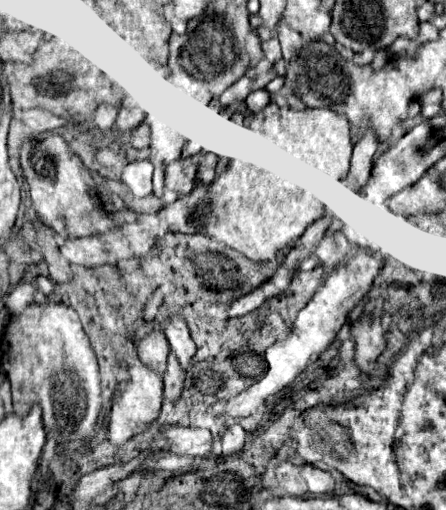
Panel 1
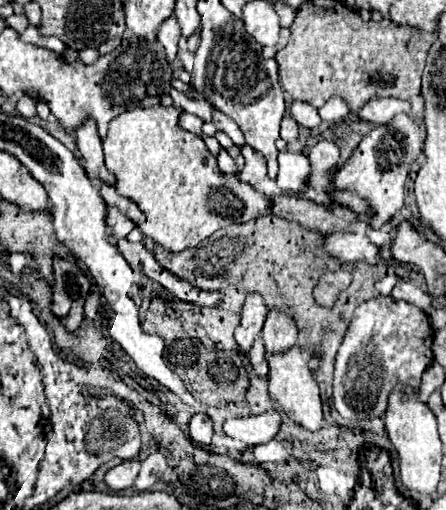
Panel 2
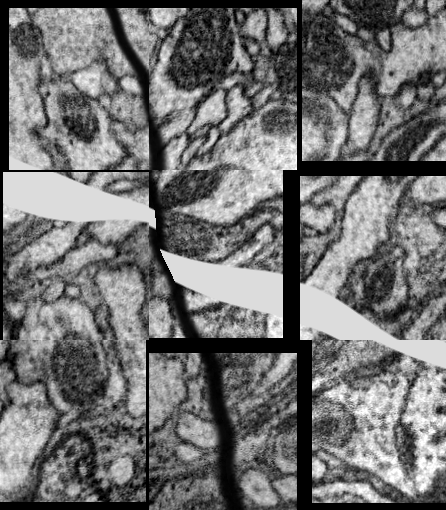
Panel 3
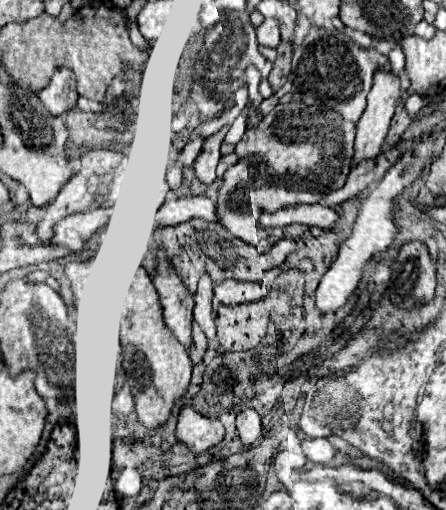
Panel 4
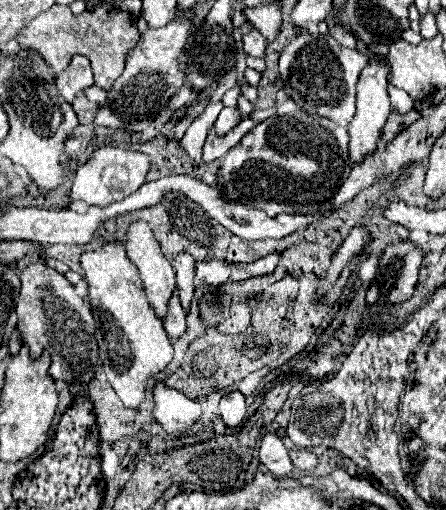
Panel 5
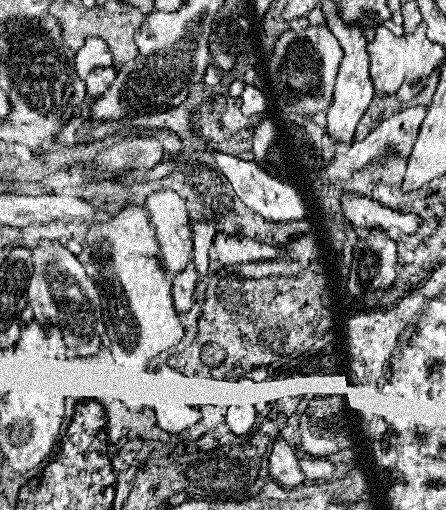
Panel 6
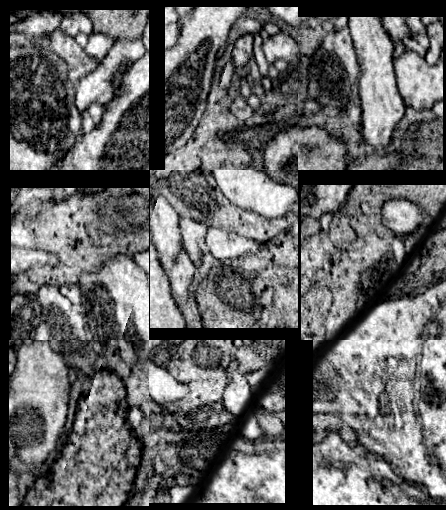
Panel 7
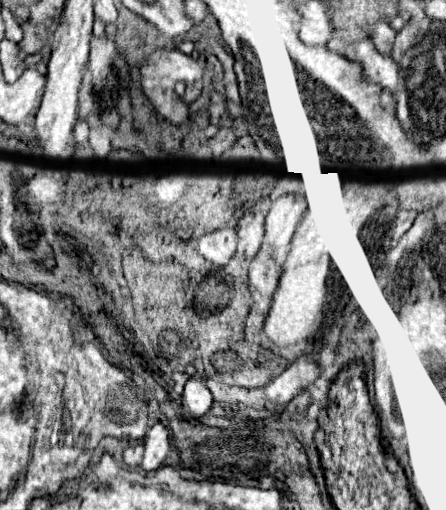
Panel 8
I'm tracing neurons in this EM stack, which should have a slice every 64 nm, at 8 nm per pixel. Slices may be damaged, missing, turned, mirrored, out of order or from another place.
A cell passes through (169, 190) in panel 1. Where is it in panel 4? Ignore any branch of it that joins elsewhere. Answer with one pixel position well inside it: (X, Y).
(205, 165)

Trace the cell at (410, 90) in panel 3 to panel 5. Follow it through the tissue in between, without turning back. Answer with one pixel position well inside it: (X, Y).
(400, 100)

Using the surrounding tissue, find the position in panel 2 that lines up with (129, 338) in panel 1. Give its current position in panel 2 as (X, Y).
(302, 328)

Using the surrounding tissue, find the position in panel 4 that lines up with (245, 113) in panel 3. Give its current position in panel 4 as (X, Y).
(260, 113)

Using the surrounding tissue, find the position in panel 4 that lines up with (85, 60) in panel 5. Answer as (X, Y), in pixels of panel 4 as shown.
(72, 69)

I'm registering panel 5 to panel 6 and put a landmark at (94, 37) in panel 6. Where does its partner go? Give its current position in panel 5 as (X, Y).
(80, 52)

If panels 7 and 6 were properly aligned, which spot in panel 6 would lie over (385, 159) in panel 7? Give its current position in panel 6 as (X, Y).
(349, 145)

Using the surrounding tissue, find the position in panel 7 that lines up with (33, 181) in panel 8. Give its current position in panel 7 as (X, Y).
(408, 203)

